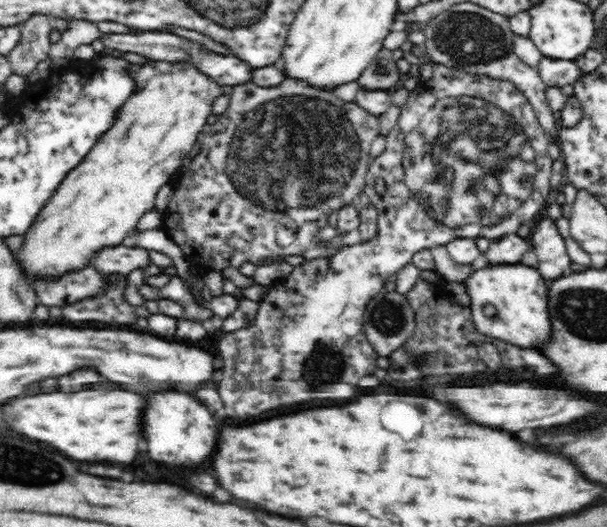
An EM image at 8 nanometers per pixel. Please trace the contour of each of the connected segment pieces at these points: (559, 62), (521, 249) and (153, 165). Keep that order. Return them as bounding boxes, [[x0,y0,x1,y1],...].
[[536,57,582,88],[480,233,532,264],[17,58,223,280]]

